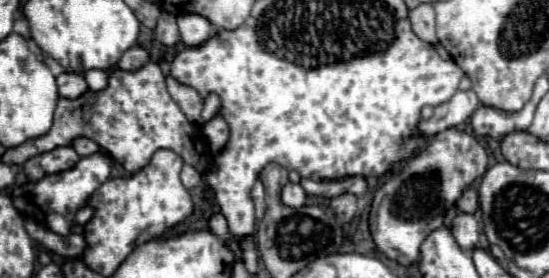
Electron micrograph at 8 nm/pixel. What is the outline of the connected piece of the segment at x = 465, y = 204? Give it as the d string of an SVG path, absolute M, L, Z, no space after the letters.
M472 187L464 189L464 193L462 193L462 197L458 199L456 205L464 213L474 213L478 209L478 193L476 193L476 189L472 189Z

